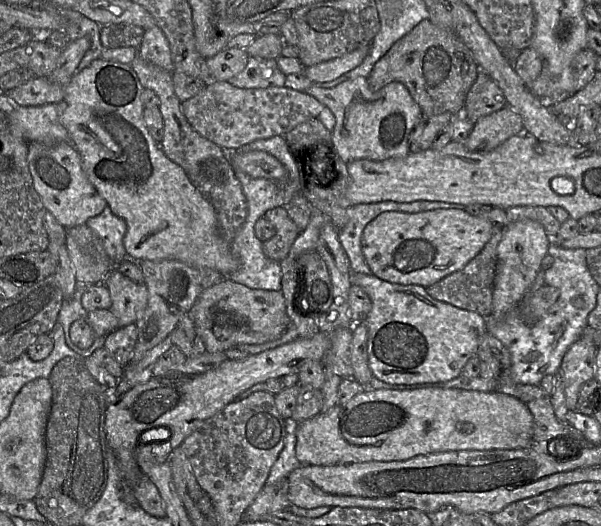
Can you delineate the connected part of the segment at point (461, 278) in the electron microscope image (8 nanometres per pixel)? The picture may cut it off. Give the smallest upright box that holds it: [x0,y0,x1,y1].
[425,225,503,317]

